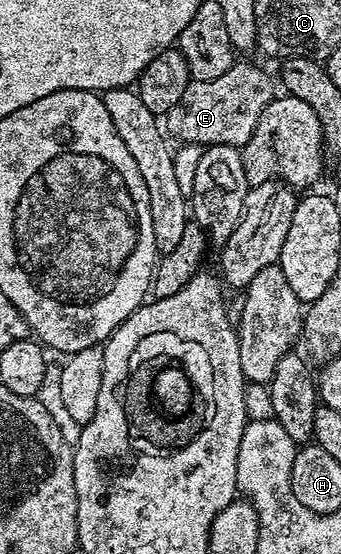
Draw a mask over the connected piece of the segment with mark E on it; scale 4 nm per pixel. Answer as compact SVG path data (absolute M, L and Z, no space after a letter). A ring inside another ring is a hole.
M235 62L231 70L219 74L219 78L190 82L187 90L183 90L183 98L179 98L164 117L164 127L170 137L178 136L178 141L187 144L226 144L242 149L251 134L255 134L263 110L275 99L273 84L275 88L274 77L272 80L263 69Z

